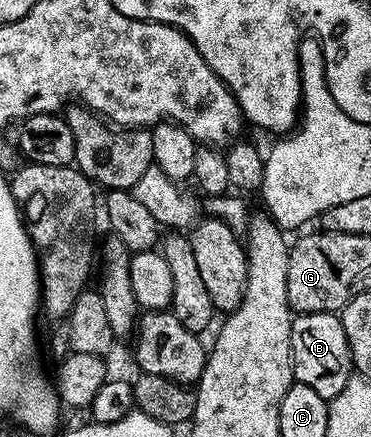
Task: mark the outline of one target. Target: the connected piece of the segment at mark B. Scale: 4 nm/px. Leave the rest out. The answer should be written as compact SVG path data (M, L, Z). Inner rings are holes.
M333 311L294 315L292 357L295 380L308 385L308 389L320 393L320 397L328 401L335 399L340 389L344 389L344 385L348 385L348 381L352 378L348 337L344 337L342 320Z

